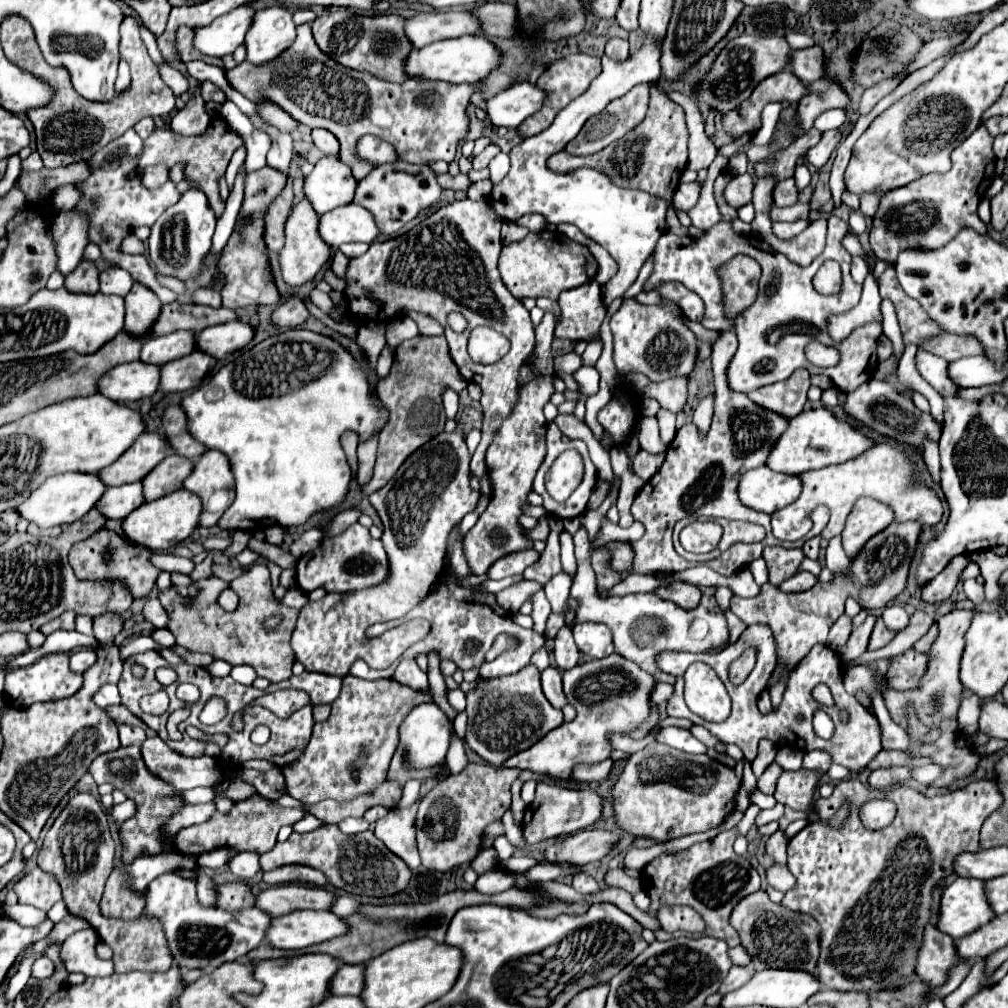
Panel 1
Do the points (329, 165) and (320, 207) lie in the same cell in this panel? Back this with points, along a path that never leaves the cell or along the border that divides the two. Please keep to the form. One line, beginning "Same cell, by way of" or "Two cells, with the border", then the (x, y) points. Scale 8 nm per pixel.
Same cell, by way of (320, 186)

